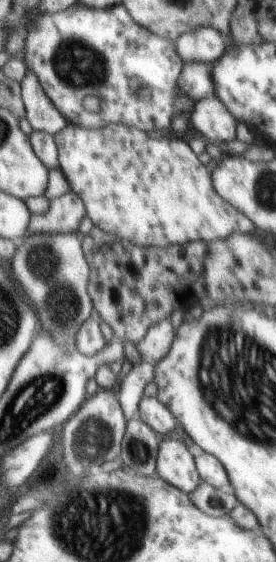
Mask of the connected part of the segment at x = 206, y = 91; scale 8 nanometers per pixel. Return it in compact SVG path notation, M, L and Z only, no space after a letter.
M189 62L185 64L177 80L177 88L181 90L181 94L189 96L191 100L197 103L203 98L209 98L215 94L215 84L213 84L213 65L201 64L201 62Z

